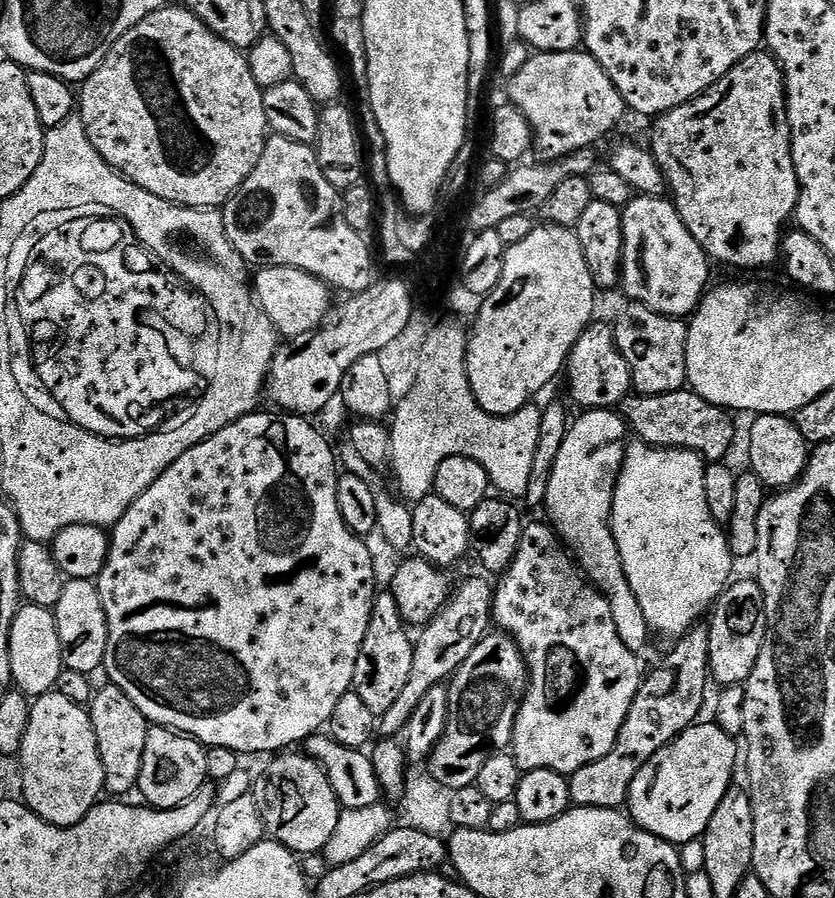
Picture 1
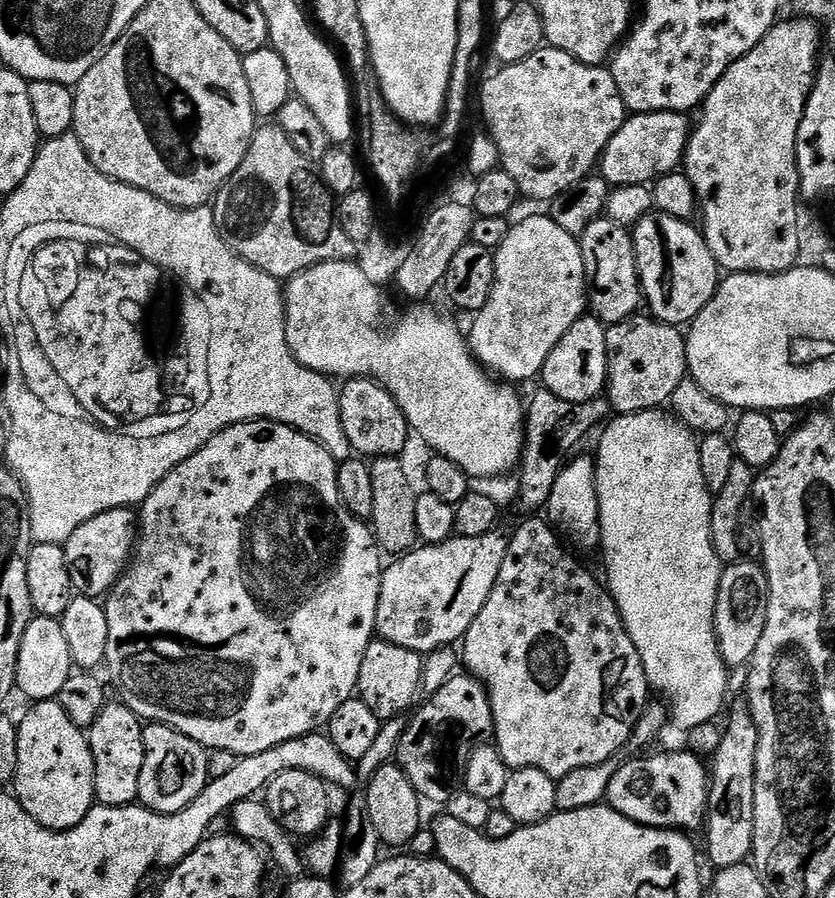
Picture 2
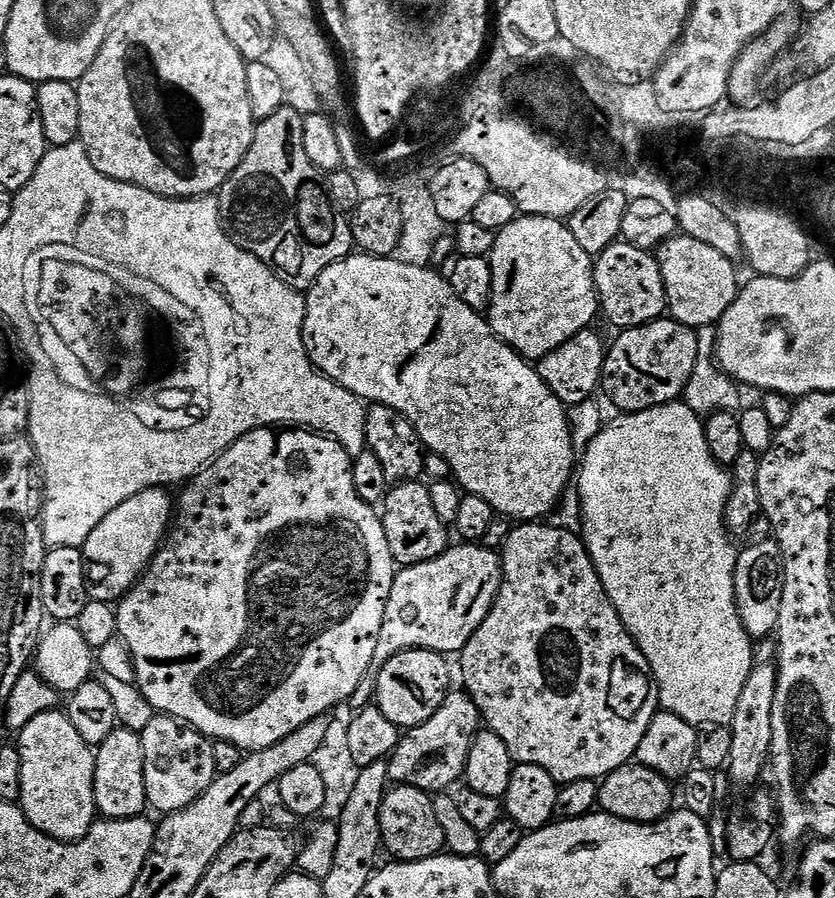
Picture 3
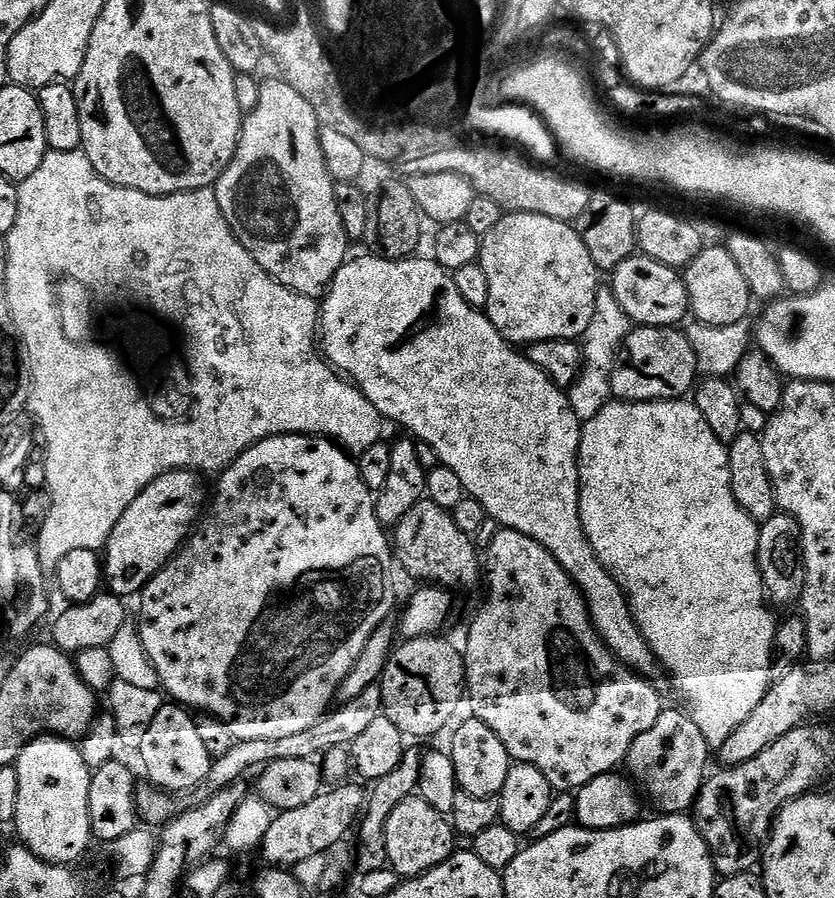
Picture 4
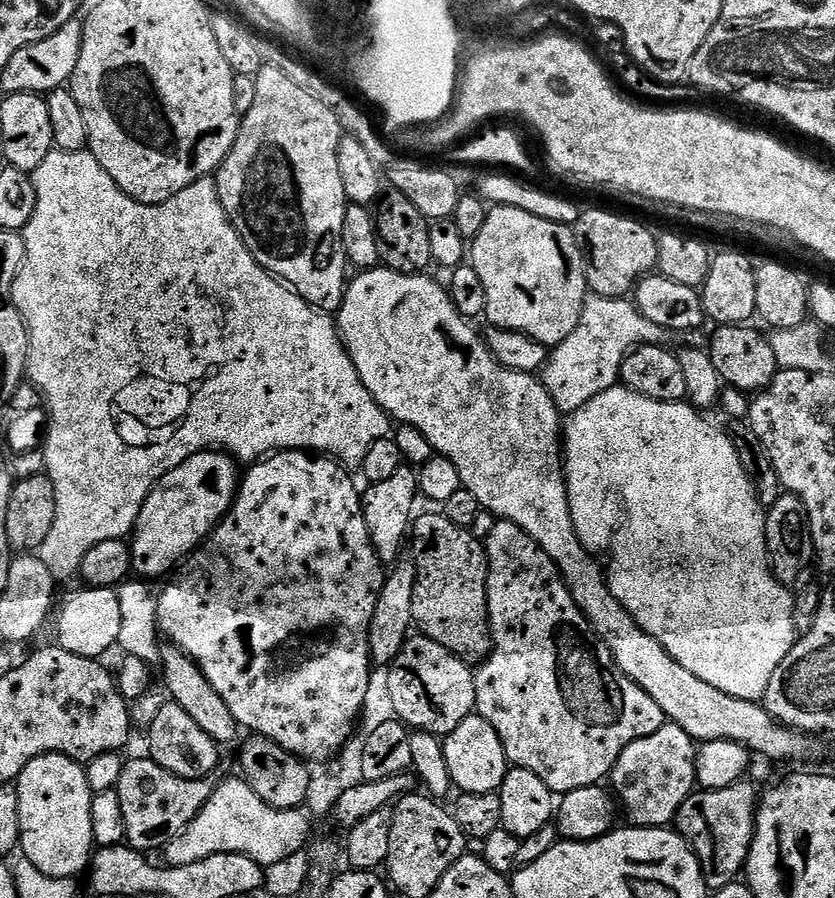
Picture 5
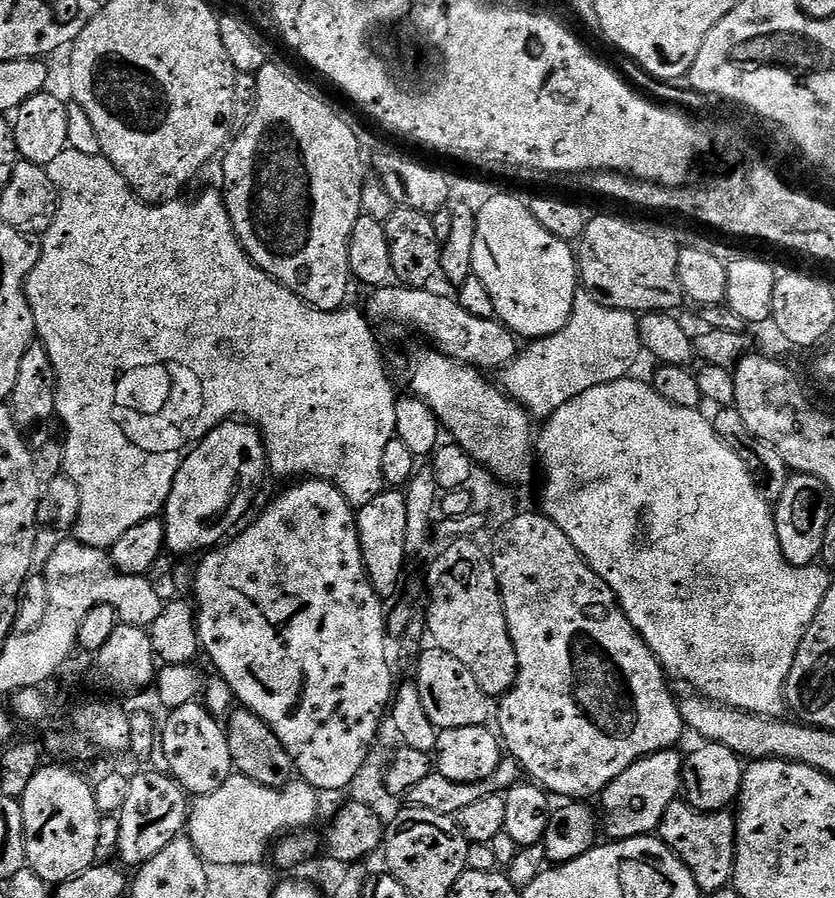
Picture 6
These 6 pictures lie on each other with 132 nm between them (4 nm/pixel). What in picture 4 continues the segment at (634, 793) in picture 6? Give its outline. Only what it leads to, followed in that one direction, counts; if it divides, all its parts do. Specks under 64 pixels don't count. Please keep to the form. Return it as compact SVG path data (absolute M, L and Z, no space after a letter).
M663 709L653 727L640 734L628 751L625 767L629 775L644 786L649 798L663 815L681 815L694 805L707 777L708 740L691 715Z

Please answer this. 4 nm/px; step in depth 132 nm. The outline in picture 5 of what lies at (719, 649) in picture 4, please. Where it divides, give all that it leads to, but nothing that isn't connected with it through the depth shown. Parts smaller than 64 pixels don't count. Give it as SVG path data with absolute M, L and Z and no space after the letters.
M623 386L606 390L598 394L598 398L590 398L586 406L571 413L562 424L564 477L568 487L570 514L582 546L586 546L589 554L600 561L614 598L618 598L618 602L630 614L630 618L634 618L634 622L638 622L638 626L642 626L642 630L646 630L650 638L657 640L668 651L670 658L682 662L682 666L686 666L690 674L698 674L702 682L710 682L710 686L714 686L714 690L722 690L722 694L759 701L766 686L770 686L774 670L782 666L786 654L790 654L790 650L796 645L796 598L793 589L772 573L766 542L766 508L765 505L760 505L760 500L756 497L756 488L744 469L745 461L738 458L727 431L719 432L714 425L707 424L699 415L703 416L691 403L646 398Z

